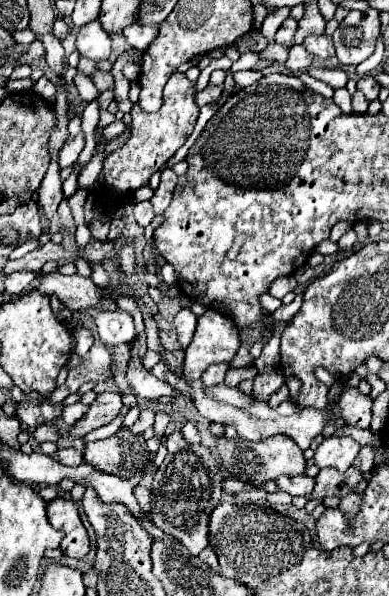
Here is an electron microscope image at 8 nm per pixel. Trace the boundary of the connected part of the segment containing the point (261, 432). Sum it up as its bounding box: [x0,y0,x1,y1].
[189,379,341,449]

